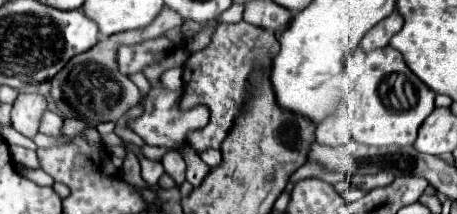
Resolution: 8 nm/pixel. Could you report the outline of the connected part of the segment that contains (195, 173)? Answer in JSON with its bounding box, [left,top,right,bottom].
[178,144,210,186]

